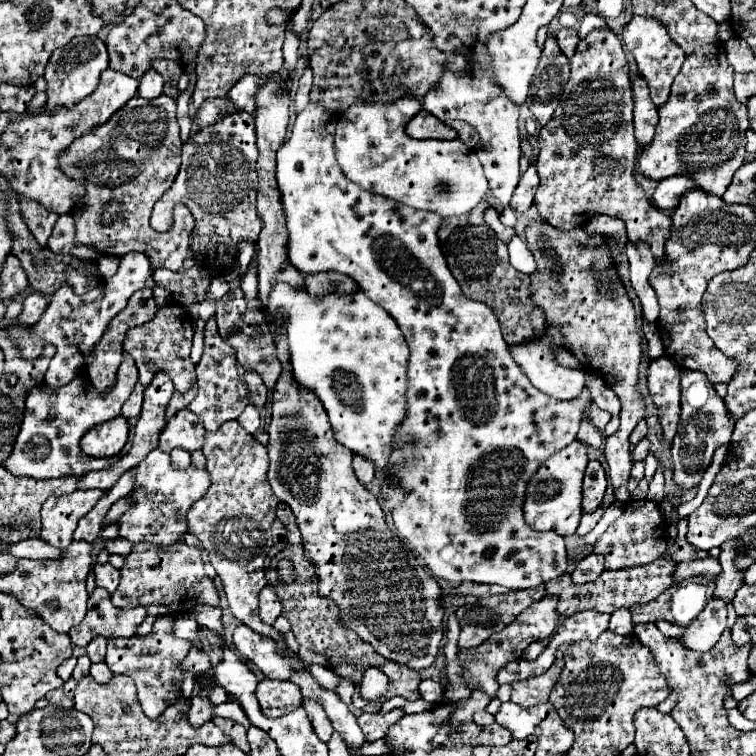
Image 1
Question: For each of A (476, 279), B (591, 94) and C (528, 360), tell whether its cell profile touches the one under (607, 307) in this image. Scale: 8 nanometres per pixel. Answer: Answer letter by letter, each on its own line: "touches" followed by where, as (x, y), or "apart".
A: touches (534, 303)
B: touches (560, 228)
C: touches (556, 331)

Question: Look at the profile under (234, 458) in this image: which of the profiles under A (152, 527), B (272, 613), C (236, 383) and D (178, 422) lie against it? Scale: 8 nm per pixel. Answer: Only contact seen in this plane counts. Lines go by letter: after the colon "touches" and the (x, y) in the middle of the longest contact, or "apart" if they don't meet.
A: touches (198, 498)
B: touches (257, 607)
C: touches (221, 425)
D: touches (203, 439)

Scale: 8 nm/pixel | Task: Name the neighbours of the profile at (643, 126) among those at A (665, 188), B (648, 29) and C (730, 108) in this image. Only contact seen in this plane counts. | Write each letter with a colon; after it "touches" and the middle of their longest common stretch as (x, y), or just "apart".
A: apart
B: touches (648, 89)
C: touches (654, 129)

